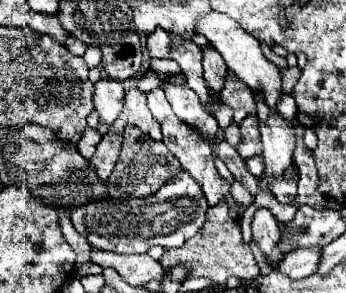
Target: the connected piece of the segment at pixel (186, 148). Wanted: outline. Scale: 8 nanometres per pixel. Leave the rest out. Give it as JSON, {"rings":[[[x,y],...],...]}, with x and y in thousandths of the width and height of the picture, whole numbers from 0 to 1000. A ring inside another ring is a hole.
{"rings":[[[457,297],[457,304],[445,304],[445,311],[434,311],[428,324],[428,372],[434,372],[434,386],[445,392],[445,406],[462,420],[462,433],[468,433],[468,461],[474,461],[474,495],[486,502],[486,515],[520,549],[520,563],[526,563],[526,577],[538,577],[578,631],[584,631],[584,645],[590,645],[590,666],[595,666],[595,679],[601,679],[601,693],[607,700],[630,700],[636,686],[653,686],[659,693],[659,720],[665,720],[665,741],[676,741],[676,747],[688,747],[694,734],[699,734],[699,720],[694,720],[694,706],[688,706],[688,693],[671,679],[671,659],[665,659],[665,625],[653,618],[653,611],[642,611],[636,604],[618,556],[618,536],[613,536],[613,509],[601,502],[601,488],[590,488],[590,474],[566,454],[566,447],[555,447],[526,406],[514,406],[509,392],[503,392],[503,379],[497,379],[497,365],[491,365],[491,352],[480,345],[480,331],[474,331],[474,311]]]}

